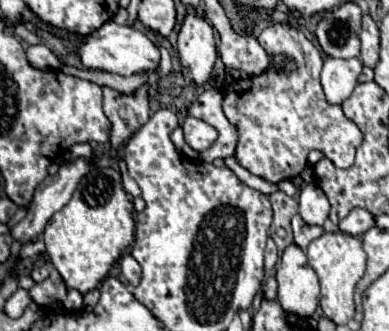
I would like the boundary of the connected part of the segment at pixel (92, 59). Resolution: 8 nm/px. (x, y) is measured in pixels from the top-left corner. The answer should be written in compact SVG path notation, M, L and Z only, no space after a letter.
M107 21L101 29L95 33L87 35L79 45L77 53L81 57L81 63L87 69L101 69L117 75L135 75L135 73L149 73L157 71L161 53L155 47L155 43L139 29L127 27L127 25L117 25L115 21Z

